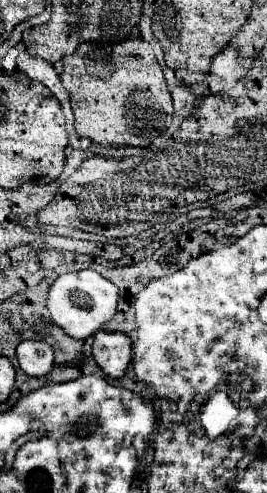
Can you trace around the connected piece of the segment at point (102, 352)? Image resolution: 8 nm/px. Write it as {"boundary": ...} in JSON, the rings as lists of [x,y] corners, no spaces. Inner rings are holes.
{"boundary":[[[99,331],[93,337],[93,359],[111,377],[123,377],[127,365],[131,363],[133,341],[129,335],[115,331]]]}

